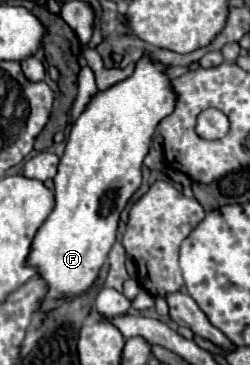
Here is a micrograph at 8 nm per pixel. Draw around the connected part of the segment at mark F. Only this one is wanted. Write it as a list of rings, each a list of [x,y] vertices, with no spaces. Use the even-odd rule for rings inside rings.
[[[141,58],[131,78],[105,92],[97,92],[75,120],[53,178],[55,206],[37,230],[27,256],[27,266],[35,268],[47,284],[47,292],[39,302],[39,316],[85,294],[107,260],[115,244],[119,214],[141,186],[141,166],[153,132],[159,120],[175,108],[175,92],[171,78],[163,74],[165,68],[149,58]]]

